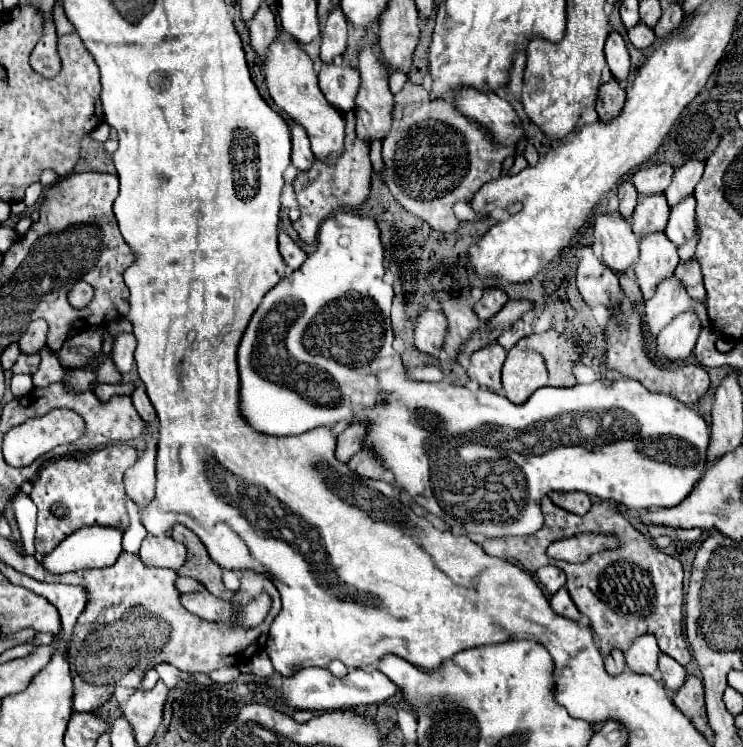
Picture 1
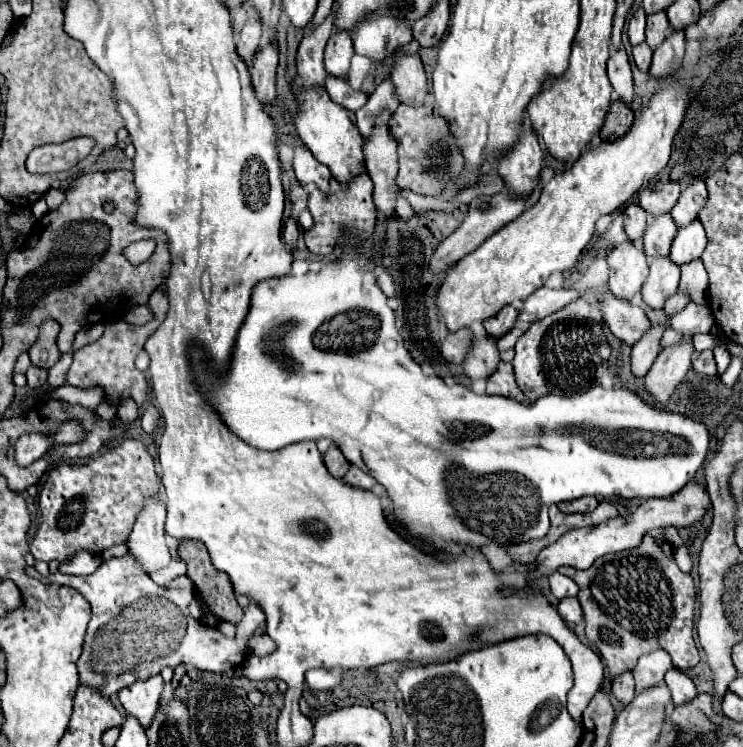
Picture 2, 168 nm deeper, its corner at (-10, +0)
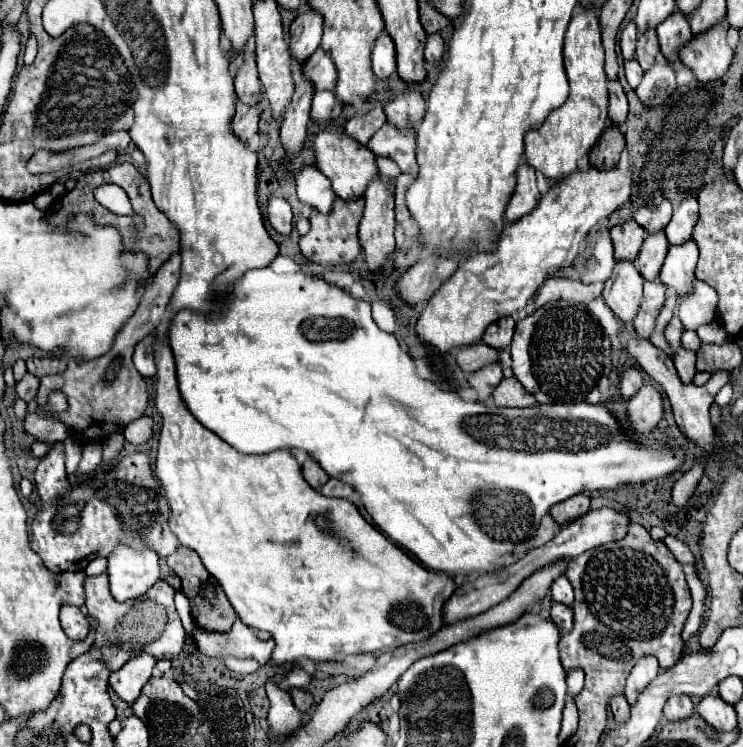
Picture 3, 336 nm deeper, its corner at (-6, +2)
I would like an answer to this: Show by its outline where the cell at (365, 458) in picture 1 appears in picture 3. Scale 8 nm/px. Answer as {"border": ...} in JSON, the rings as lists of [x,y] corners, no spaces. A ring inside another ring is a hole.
{"border":[[[330,478],[330,480],[322,486],[320,494],[328,496],[328,498],[346,498],[346,500],[350,500],[350,502],[354,502],[354,504],[360,504],[358,492],[356,492],[352,486],[344,484],[344,482],[336,480],[336,478]]]}

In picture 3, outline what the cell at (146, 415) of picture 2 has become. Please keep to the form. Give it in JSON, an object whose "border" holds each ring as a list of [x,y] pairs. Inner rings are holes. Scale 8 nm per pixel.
{"border":[[[144,416],[144,418],[138,418],[134,420],[132,424],[128,424],[124,428],[124,438],[126,442],[138,446],[138,444],[144,444],[150,436],[152,436],[152,418],[150,416]]]}

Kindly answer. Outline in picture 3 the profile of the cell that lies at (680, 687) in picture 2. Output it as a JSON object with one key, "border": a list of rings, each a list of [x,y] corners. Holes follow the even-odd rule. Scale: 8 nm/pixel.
{"border":[[[672,696],[664,706],[664,718],[668,722],[680,722],[694,714],[694,704],[688,696]]]}

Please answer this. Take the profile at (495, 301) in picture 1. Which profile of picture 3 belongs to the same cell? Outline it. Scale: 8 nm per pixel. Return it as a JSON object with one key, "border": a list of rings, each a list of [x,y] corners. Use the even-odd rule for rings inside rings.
{"border":[[[502,318],[494,324],[490,324],[486,328],[486,334],[484,334],[484,344],[496,348],[496,350],[502,350],[502,348],[508,348],[510,342],[512,342],[512,334],[514,334],[514,320],[512,318]]]}

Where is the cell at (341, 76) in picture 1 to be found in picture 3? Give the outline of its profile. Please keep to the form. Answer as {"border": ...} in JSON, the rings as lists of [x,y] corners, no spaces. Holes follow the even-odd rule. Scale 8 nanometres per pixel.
{"border":[[[316,92],[314,102],[310,108],[310,118],[318,124],[334,122],[342,112],[342,104],[336,100],[334,92]]]}

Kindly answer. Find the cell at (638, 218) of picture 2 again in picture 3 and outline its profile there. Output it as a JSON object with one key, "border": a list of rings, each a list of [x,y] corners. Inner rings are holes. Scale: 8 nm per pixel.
{"border":[[[628,220],[628,222],[614,226],[610,230],[610,238],[612,238],[612,246],[614,246],[614,258],[634,262],[640,252],[640,246],[646,238],[646,232],[634,220]]]}

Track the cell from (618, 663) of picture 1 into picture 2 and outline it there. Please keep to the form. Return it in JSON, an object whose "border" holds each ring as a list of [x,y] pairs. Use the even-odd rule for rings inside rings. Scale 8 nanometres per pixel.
{"border":[[[626,670],[618,676],[614,676],[612,680],[612,692],[618,700],[622,702],[632,702],[632,698],[636,696],[636,690],[634,690],[634,676],[632,676],[632,670]]]}

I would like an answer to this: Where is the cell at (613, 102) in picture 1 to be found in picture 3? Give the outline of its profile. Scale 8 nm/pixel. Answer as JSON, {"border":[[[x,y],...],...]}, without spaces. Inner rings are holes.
{"border":[[[610,128],[602,134],[594,150],[590,152],[590,166],[598,166],[600,170],[606,170],[610,166],[616,166],[620,160],[620,154],[624,150],[624,136],[618,128]]]}

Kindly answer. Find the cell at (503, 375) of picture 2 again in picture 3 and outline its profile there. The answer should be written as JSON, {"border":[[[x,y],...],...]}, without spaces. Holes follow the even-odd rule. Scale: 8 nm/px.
{"border":[[[504,378],[494,388],[494,404],[500,408],[526,408],[538,404],[536,398],[524,390],[516,378]]]}

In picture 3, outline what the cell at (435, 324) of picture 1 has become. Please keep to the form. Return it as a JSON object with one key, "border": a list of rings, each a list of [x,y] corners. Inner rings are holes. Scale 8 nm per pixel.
{"border":[[[486,344],[464,346],[456,350],[456,362],[464,372],[474,372],[482,366],[488,366],[490,362],[498,362],[498,350]]]}

